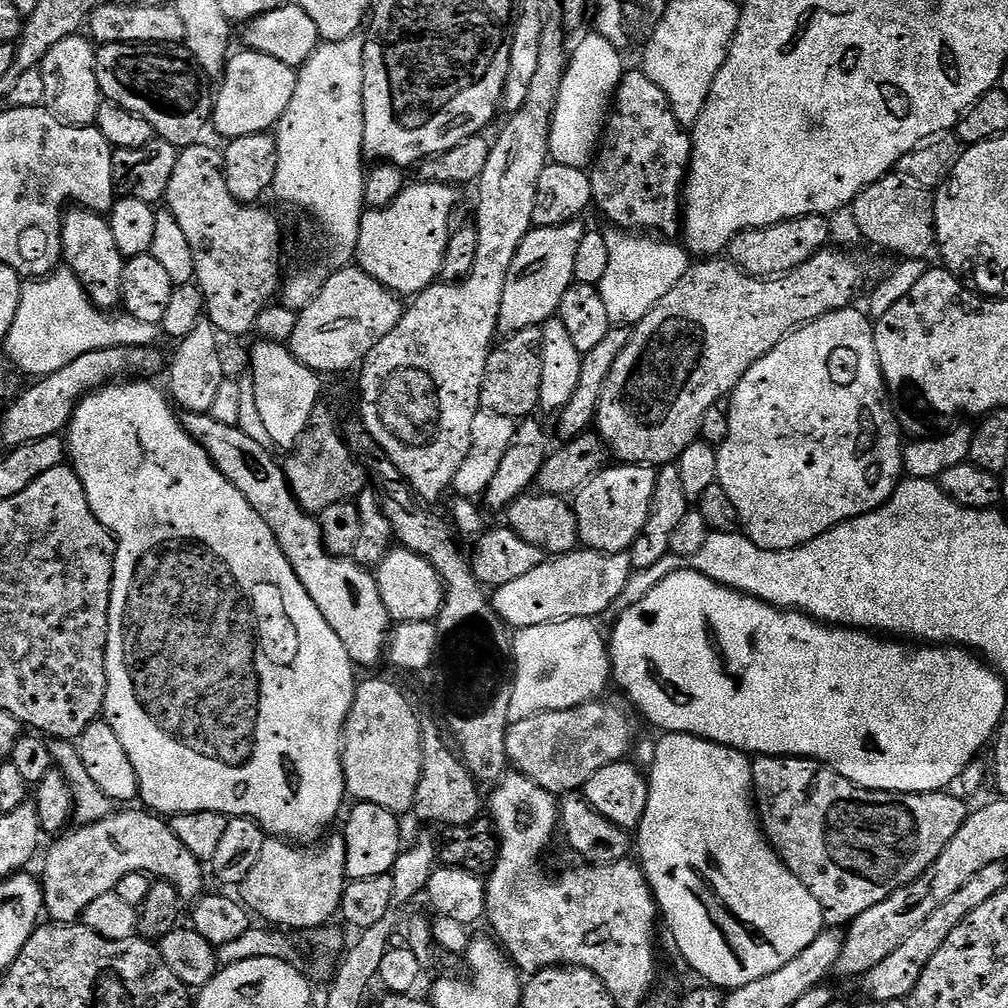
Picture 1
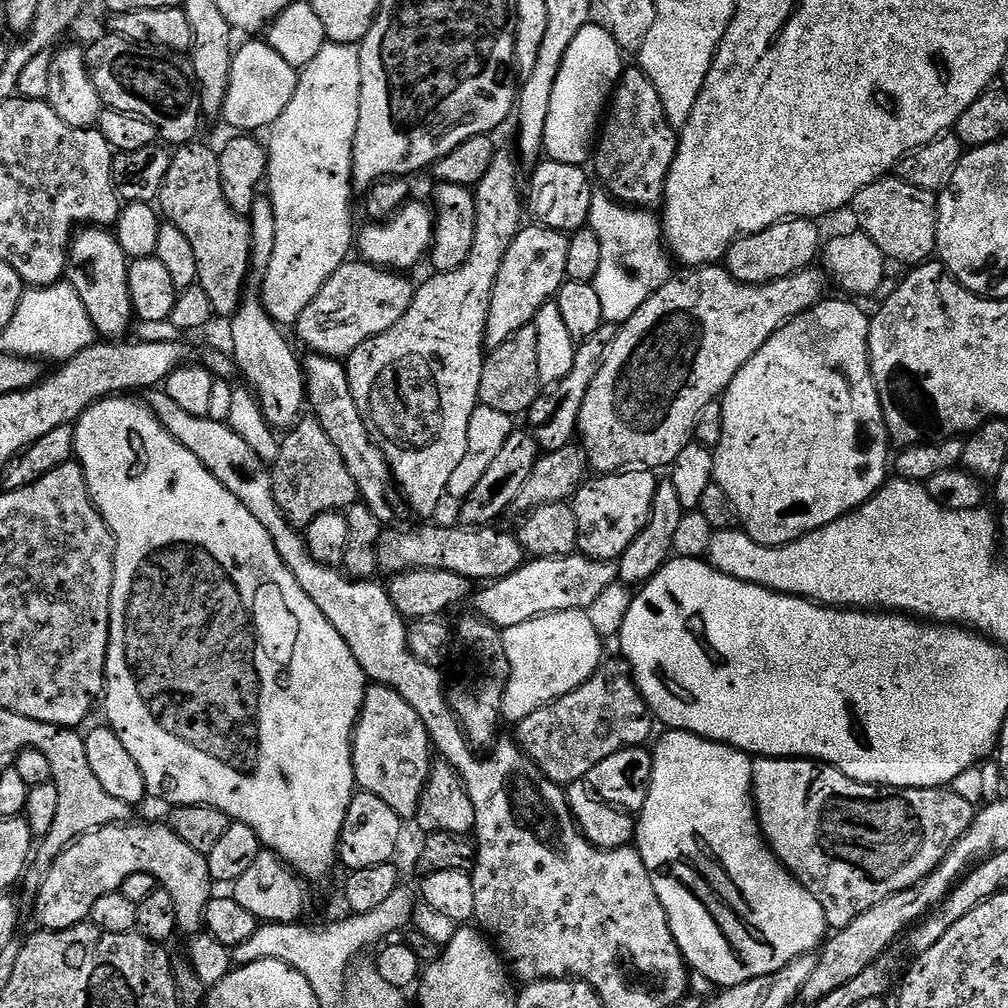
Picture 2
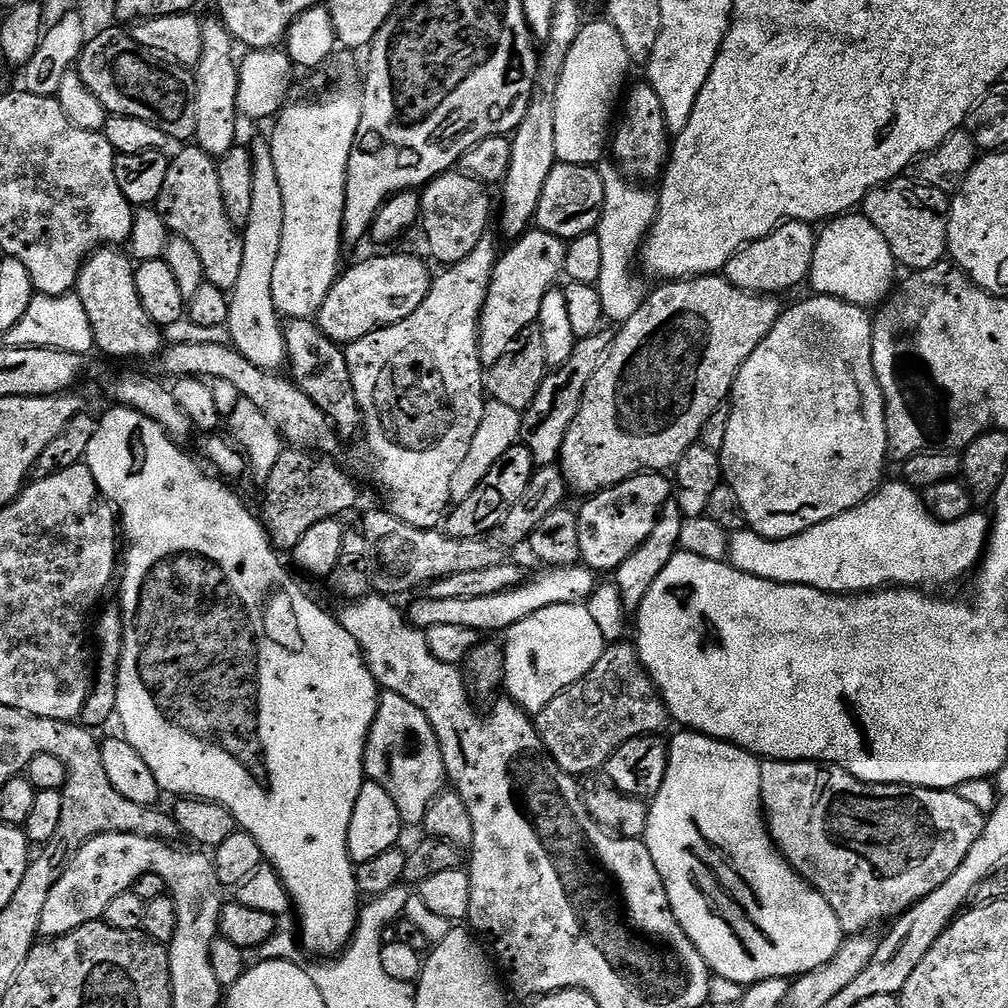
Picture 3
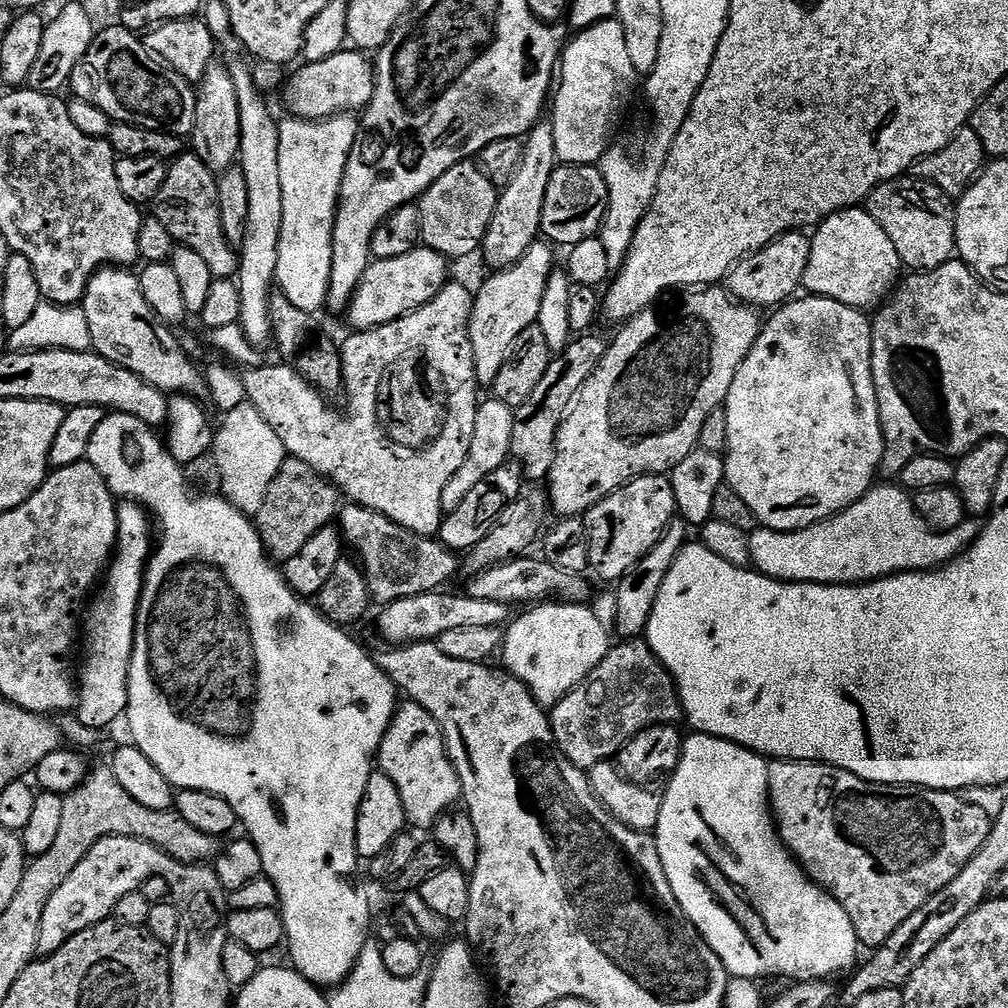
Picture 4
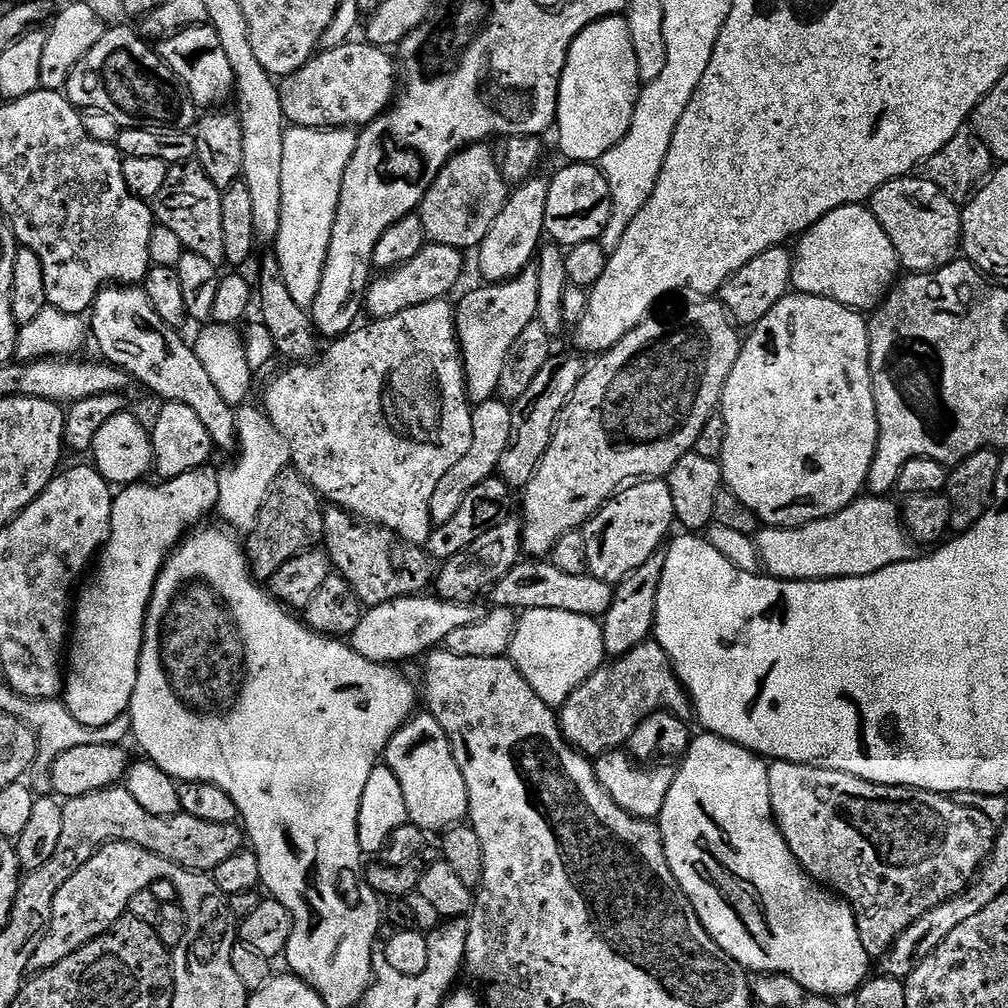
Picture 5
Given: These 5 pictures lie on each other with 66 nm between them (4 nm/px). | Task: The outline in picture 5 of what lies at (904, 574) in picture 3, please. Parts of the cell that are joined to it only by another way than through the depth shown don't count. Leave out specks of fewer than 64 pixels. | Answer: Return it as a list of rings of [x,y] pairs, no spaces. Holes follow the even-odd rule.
[[[861,494],[857,496],[856,500],[850,506],[846,506],[838,514],[827,516],[821,520],[815,520],[809,524],[804,524],[801,528],[773,528],[771,526],[764,526],[757,531],[754,539],[756,548],[760,552],[760,563],[766,569],[767,575],[774,576],[778,580],[833,580],[834,578],[846,578],[847,576],[865,576],[866,574],[874,574],[878,570],[882,570],[891,564],[897,564],[903,560],[913,559],[917,555],[918,548],[911,536],[904,528],[904,524],[900,520],[900,509],[894,503],[891,504],[891,499],[874,496],[871,494]]]

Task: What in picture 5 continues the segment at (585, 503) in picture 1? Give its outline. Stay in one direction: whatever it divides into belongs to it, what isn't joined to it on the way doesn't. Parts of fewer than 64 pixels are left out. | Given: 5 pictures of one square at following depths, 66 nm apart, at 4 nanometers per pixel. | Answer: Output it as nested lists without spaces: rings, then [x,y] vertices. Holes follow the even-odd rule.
[[[645,478],[639,482],[629,483],[627,487],[617,492],[608,503],[596,511],[582,529],[586,538],[588,575],[602,578],[602,582],[613,586],[619,584],[634,570],[638,570],[638,566],[642,566],[642,562],[646,562],[646,558],[655,556],[661,551],[662,545],[669,539],[668,531],[674,528],[675,524],[674,498],[670,498],[670,486],[667,479]]]

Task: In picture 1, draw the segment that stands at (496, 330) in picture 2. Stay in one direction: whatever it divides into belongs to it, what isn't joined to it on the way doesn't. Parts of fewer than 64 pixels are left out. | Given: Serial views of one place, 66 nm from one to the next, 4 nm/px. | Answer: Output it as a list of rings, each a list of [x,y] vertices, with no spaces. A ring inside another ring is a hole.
[[[580,220],[560,224],[557,228],[533,227],[526,234],[502,290],[499,331],[504,334],[521,332],[527,328],[540,328],[559,313],[562,294],[574,282],[574,258],[578,255],[578,242],[582,242],[586,228]]]

